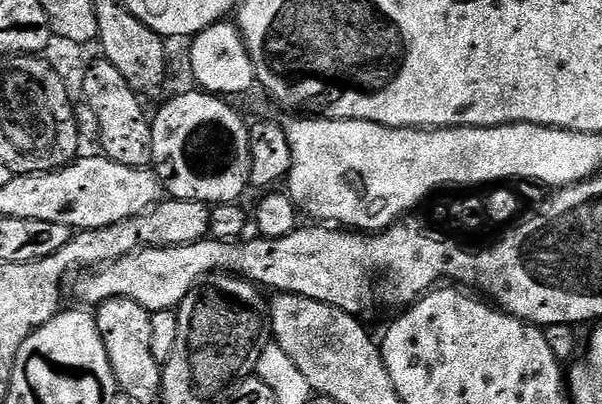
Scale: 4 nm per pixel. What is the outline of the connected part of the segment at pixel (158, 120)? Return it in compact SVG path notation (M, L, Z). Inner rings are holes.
M194 90L183 92L159 108L151 120L151 164L162 184L164 193L173 200L192 200L208 206L233 204L242 201L243 191L251 183L247 143L249 124L239 117L235 108L230 108L226 99L210 92Z

